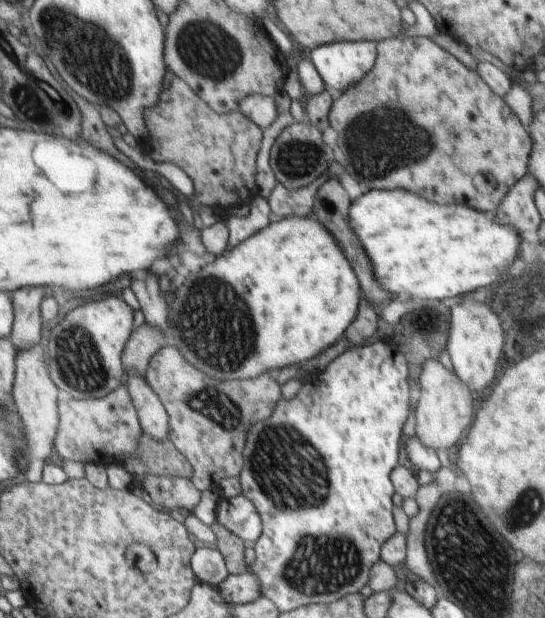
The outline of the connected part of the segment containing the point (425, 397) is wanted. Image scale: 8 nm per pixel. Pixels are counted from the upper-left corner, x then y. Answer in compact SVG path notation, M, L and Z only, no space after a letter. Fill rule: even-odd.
M426 359L418 375L420 389L415 405L414 431L418 441L430 449L443 449L452 447L462 433L470 427L472 421L472 395L470 389L454 375L445 369L438 359Z

